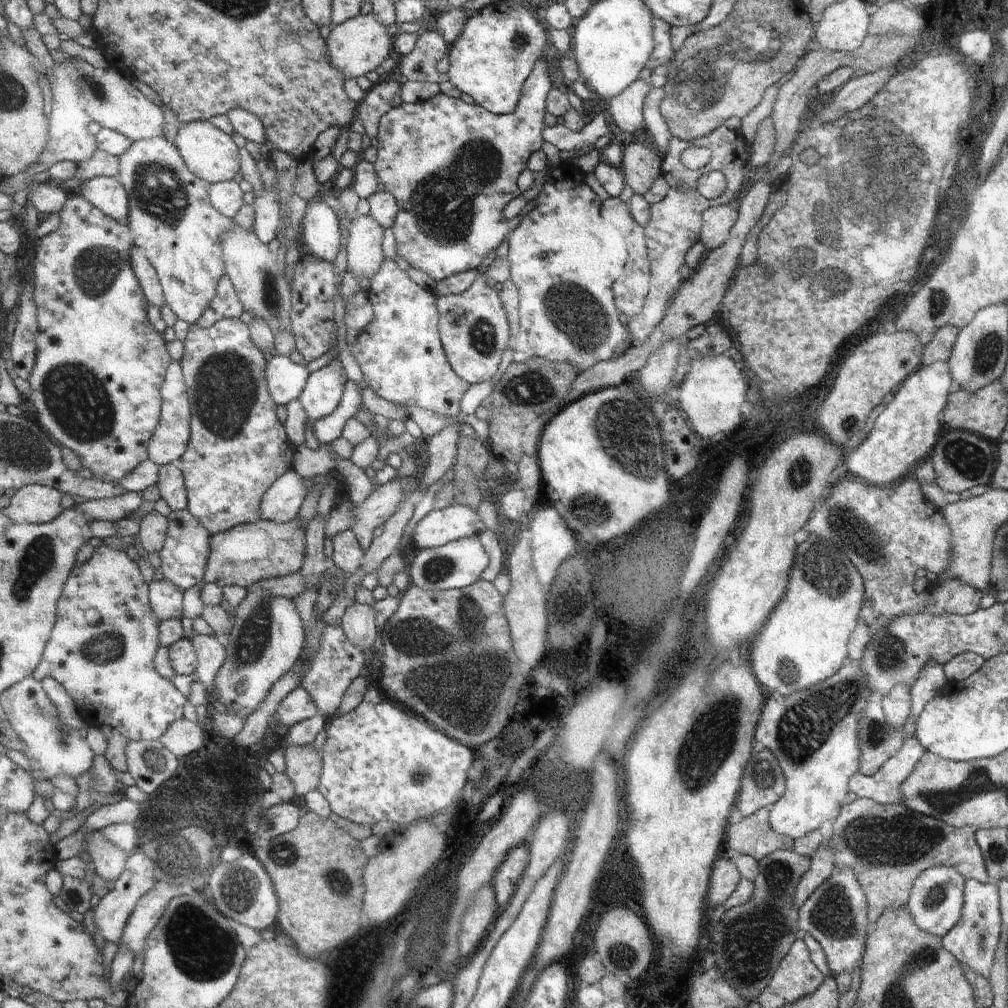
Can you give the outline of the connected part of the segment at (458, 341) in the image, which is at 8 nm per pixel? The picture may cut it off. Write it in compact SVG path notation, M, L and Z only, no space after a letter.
M480 276L467 292L438 297L440 334L455 372L471 385L494 381L503 352L512 345L511 318L499 291Z

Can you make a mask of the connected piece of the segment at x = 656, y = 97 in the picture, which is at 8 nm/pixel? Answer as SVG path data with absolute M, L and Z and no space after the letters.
M651 87L649 96L647 96L644 104L645 127L654 137L657 151L663 157L666 156L671 139L674 137L660 110L665 96L667 94L665 94L664 88Z

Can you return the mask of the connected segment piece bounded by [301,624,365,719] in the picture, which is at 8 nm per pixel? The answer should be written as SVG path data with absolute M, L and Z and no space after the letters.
M339 624L326 626L325 632L321 636L321 650L319 650L319 654L313 660L311 666L313 668L307 672L305 682L301 686L305 687L305 690L311 694L311 698L315 700L317 708L319 708L319 712L325 717L332 719L343 716L343 712L340 712L343 697L350 689L353 681L361 676L363 666L365 666L363 652L349 642L342 626L339 626Z

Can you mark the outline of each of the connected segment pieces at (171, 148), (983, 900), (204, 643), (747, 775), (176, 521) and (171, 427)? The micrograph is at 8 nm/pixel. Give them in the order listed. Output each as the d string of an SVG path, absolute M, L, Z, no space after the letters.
M149 138L133 143L133 146L120 156L120 176L118 179L130 193L130 228L135 245L144 248L149 262L153 264L169 308L179 319L189 325L195 324L217 298L219 282L227 275L221 236L233 228L235 222L216 210L209 202L209 184L195 176L175 143L163 138Z
M964 879L963 906L959 920L941 937L941 944L947 952L950 952L959 963L969 966L969 970L983 976L985 980L988 980L991 972L1001 922L995 883L995 880L981 884L977 880Z
M197 635L192 643L198 658L197 676L213 700L217 694L215 690L217 674L227 658L226 642L213 635Z
M765 748L761 752L753 752L751 760L746 762L741 780L741 792L738 793L738 805L736 808L741 817L749 816L759 809L768 808L773 802L777 802L783 794L783 774L777 766L777 760L773 754Z
M188 509L171 511L167 517L169 532L167 532L165 546L159 553L162 561L160 568L163 570L164 578L173 582L177 588L186 591L204 581L205 569L209 562L209 554L211 554L213 534Z
M173 360L167 368L166 381L162 386L162 421L150 440L150 458L158 465L181 462L191 440L191 404L187 398L187 382L183 367Z

